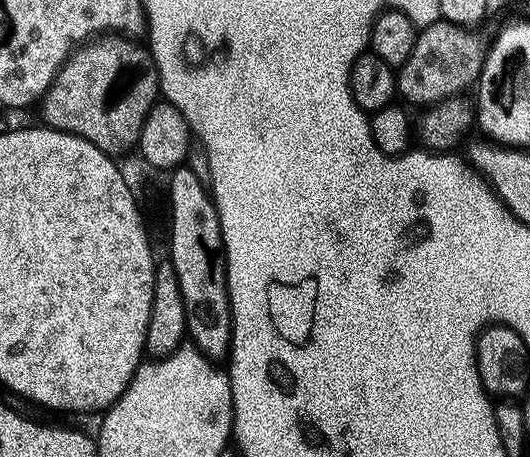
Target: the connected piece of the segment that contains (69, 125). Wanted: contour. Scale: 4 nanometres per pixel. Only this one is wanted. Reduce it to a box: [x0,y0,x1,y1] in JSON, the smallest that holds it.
[40,35,159,155]

